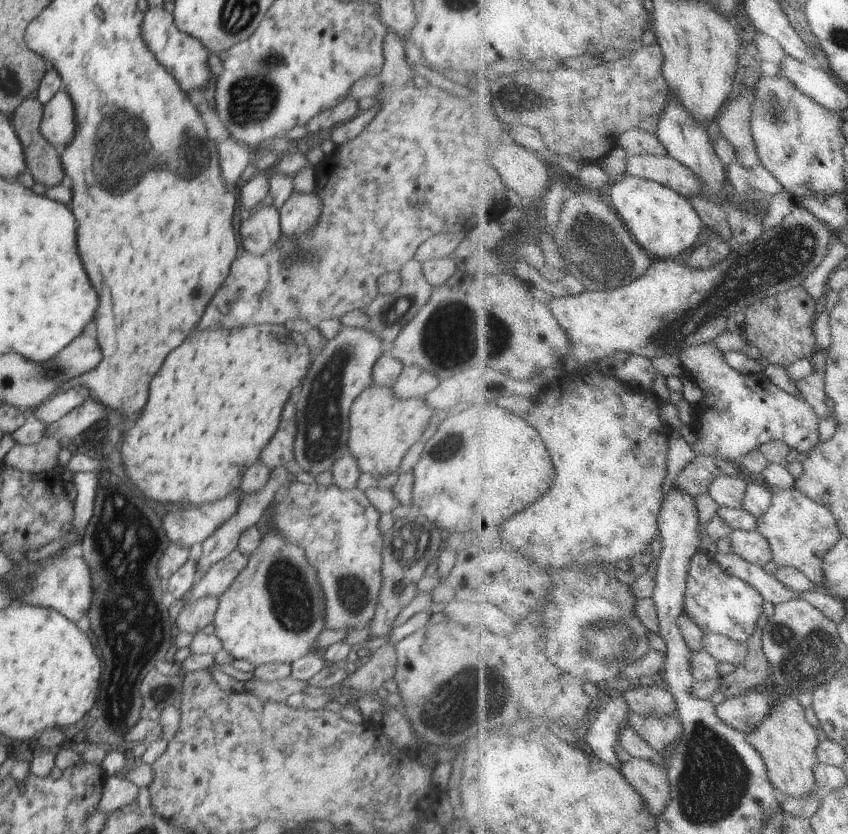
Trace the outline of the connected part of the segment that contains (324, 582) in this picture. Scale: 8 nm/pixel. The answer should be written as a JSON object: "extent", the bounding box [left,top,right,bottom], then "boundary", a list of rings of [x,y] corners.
{"extent":[273,481,383,630],"boundary":[[[293,481],[285,493],[276,502],[273,510],[273,528],[288,541],[303,549],[310,566],[316,568],[318,582],[325,600],[324,627],[330,630],[361,629],[370,626],[377,607],[377,598],[381,591],[383,565],[383,534],[378,529],[381,513],[368,500],[365,491],[354,487],[344,490],[335,484],[312,483],[305,485]]]}

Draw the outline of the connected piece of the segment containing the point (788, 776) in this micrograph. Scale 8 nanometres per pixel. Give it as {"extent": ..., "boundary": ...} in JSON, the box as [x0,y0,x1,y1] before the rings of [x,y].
{"extent":[750,694,821,798],"boundary":[[[792,694],[780,695],[779,700],[782,704],[750,734],[750,742],[763,754],[772,784],[784,798],[811,795],[819,790],[815,775],[815,768],[820,762],[817,753],[821,743],[818,730],[808,722],[806,707],[800,704],[800,700]]]}

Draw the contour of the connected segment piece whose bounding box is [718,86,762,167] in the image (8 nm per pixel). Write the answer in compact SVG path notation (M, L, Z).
M756 86L754 91L738 95L728 102L718 118L722 136L736 147L737 160L749 167L762 163L754 128L758 95Z

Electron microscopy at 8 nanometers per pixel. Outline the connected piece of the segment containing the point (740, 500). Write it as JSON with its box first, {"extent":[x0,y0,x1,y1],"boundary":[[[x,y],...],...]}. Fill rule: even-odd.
{"extent":[709,477,751,509],"boundary":[[[720,477],[714,481],[709,493],[722,507],[741,509],[745,505],[750,482],[751,478],[749,477]]]}

